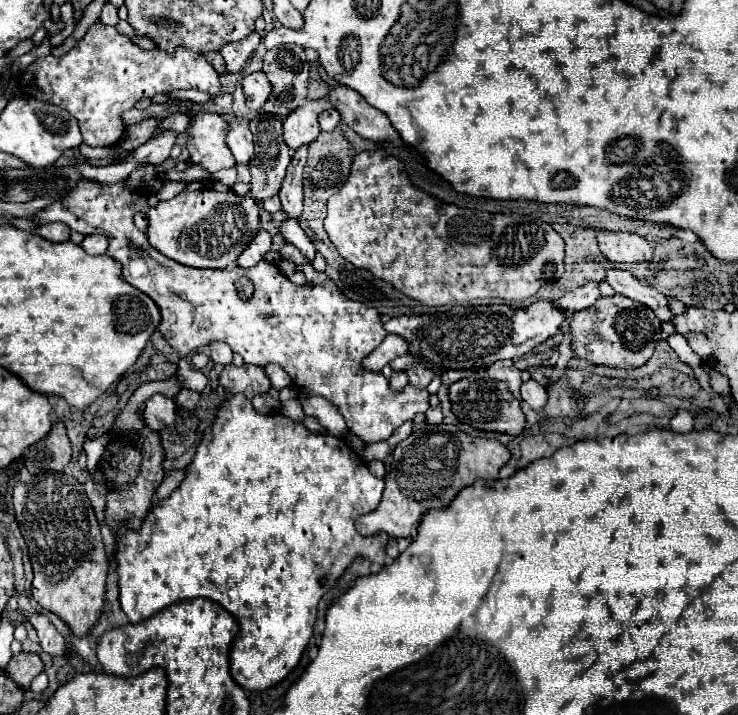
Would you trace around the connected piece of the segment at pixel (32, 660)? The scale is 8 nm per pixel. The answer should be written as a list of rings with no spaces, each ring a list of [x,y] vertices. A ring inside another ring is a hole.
[[[20,652],[18,656],[12,656],[12,660],[6,666],[6,674],[14,682],[18,682],[18,686],[22,690],[28,690],[34,676],[38,676],[42,670],[44,670],[44,664],[42,664],[40,656],[32,654],[32,652]]]

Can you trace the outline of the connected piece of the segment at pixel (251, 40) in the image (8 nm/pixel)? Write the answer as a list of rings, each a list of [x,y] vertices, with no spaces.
[[[250,34],[248,38],[244,38],[240,42],[230,42],[228,46],[222,46],[220,54],[226,62],[226,74],[240,72],[244,68],[244,64],[252,58],[258,42],[260,42],[260,34]]]

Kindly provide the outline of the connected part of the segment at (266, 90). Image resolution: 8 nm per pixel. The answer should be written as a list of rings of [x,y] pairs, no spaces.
[[[252,72],[242,80],[246,106],[252,110],[260,110],[264,102],[268,100],[268,94],[272,94],[272,84],[266,80],[264,72]]]

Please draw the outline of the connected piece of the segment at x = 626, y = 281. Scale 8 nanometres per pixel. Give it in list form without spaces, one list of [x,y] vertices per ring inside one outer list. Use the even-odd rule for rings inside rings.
[[[606,270],[606,282],[618,294],[624,294],[624,296],[636,300],[636,302],[642,302],[642,304],[650,306],[662,322],[672,320],[672,312],[668,310],[668,302],[664,298],[664,294],[660,294],[654,286],[642,284],[630,272],[626,272],[626,270]]]

